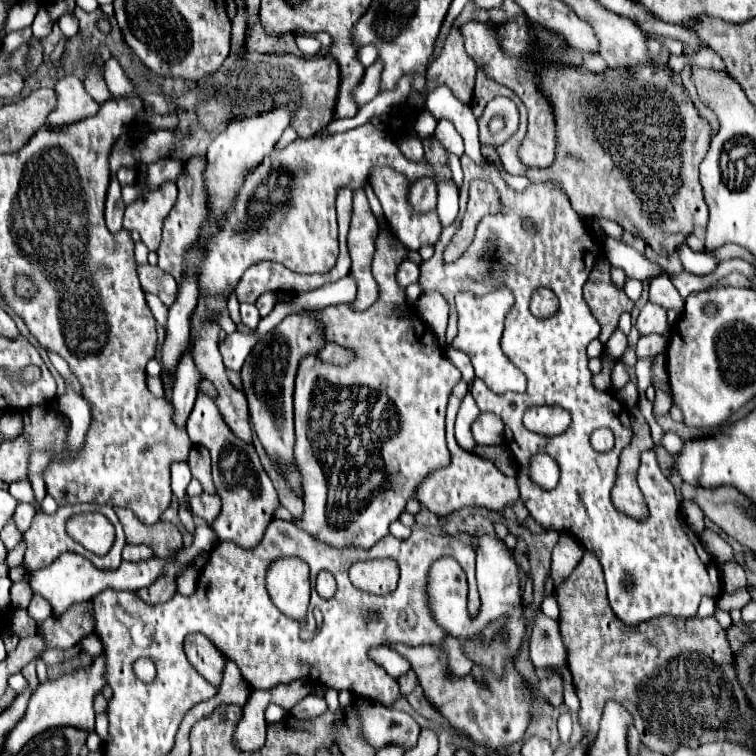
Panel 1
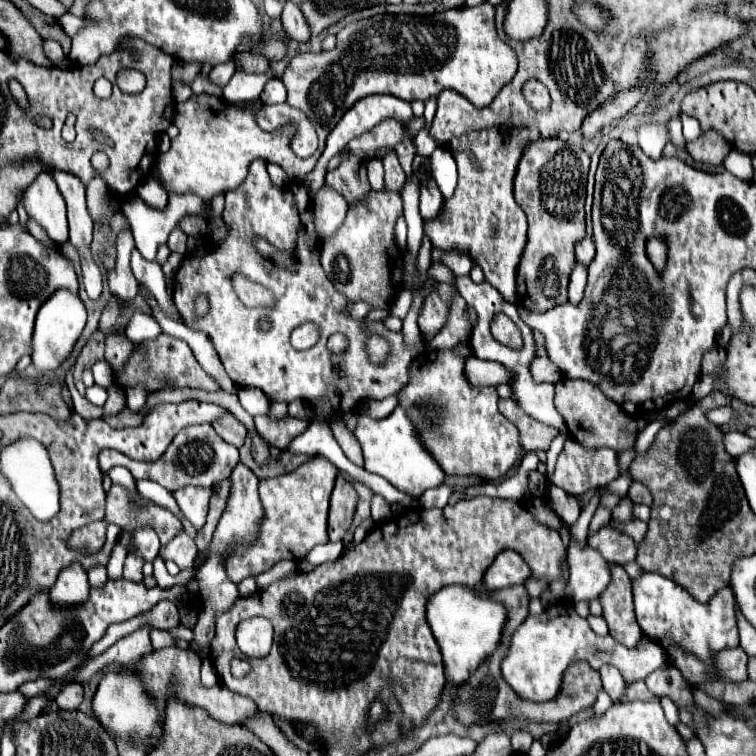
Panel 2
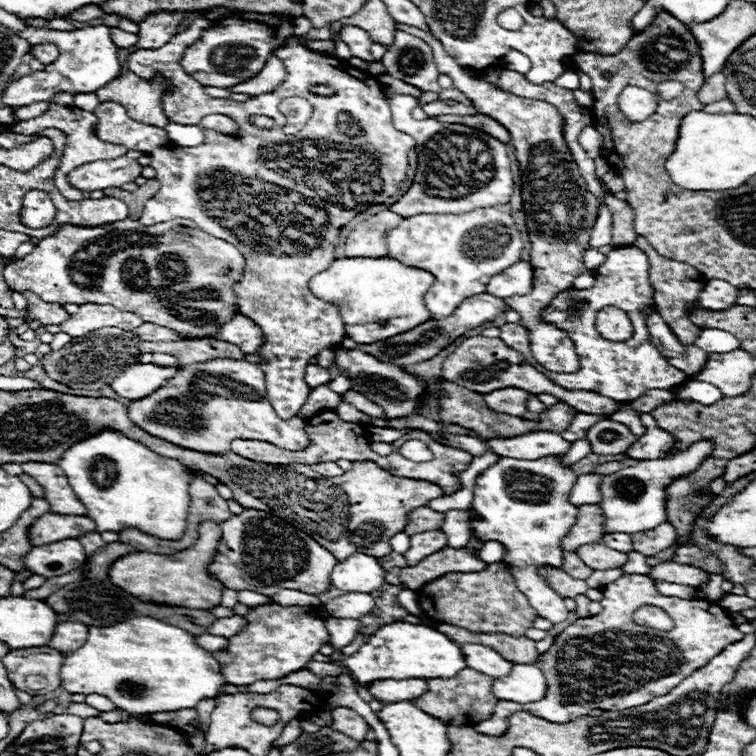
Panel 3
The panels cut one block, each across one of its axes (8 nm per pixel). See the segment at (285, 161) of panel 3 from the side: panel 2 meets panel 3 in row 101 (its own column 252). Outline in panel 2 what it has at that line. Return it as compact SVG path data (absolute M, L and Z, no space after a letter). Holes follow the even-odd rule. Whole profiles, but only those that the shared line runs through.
M258 158L250 166L246 180L236 190L226 192L224 220L230 228L228 238L216 244L216 248L202 258L188 254L174 276L172 288L174 304L186 320L186 326L208 334L224 364L226 374L234 380L234 384L260 388L276 402L314 402L320 396L332 398L334 392L338 392L340 402L332 402L332 408L336 414L342 414L366 398L392 396L408 382L408 364L420 352L404 348L402 332L386 330L382 322L374 322L368 326L368 330L362 330L358 320L352 320L342 312L348 300L334 290L332 282L326 278L320 266L320 246L314 226L312 199L306 196L302 184L294 182L288 187L276 186L268 176L266 162ZM254 234L266 238L280 250L290 250L298 264L284 268L262 258L250 244L250 236ZM234 274L242 274L252 282L268 288L274 294L274 306L246 308L232 288ZM202 292L208 294L212 310L194 322L192 302L194 296ZM262 316L272 320L272 328L268 332L258 330L258 320ZM306 322L312 322L320 328L320 340L309 350L298 352L290 346L290 332ZM336 332L346 334L350 340L346 352L338 356L326 350L328 336ZM372 334L380 335L390 343L388 362L384 362L384 366L372 366L372 362L368 362L366 342Z

